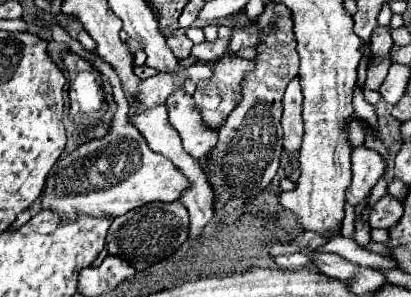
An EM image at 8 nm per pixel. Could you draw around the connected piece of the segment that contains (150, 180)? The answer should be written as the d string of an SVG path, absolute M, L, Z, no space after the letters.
M57 24L50 26L53 40L66 43L70 50L94 65L110 82L113 96L118 104L118 112L112 120L110 132L102 138L94 138L86 144L76 146L76 150L62 154L52 172L46 178L42 190L42 208L54 210L62 220L74 222L78 216L104 216L114 220L134 208L140 208L148 202L172 202L178 200L182 190L188 188L188 180L180 170L172 166L162 154L156 154L148 148L146 140L132 122L128 122L128 100L124 96L121 81L111 65L95 52L88 51Z

